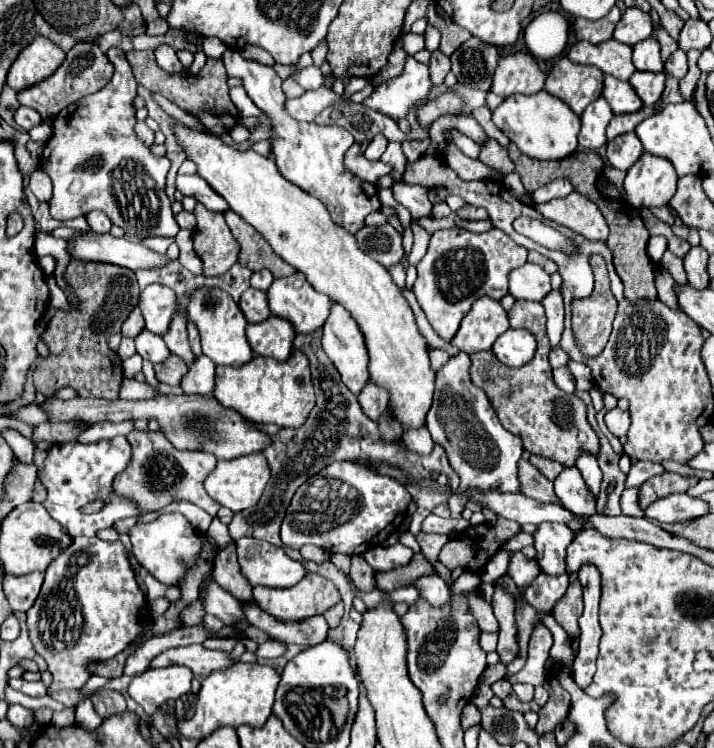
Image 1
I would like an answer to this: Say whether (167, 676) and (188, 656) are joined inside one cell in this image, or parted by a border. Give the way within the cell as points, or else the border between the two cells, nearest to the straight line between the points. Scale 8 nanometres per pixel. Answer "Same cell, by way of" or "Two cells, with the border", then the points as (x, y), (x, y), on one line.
Two cells, with the border (150, 668), (162, 668), (181, 665), (184, 667), (188, 667), (188, 669), (191, 669), (192, 673), (196, 677)

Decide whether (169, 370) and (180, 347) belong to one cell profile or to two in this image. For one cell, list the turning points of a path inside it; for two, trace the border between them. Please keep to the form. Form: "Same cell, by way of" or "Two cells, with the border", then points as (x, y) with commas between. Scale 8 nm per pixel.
Two cells, with the border (171, 352), (175, 353), (178, 357), (181, 357), (181, 360), (183, 360), (183, 362), (185, 362), (185, 364), (188, 364), (189, 366)

